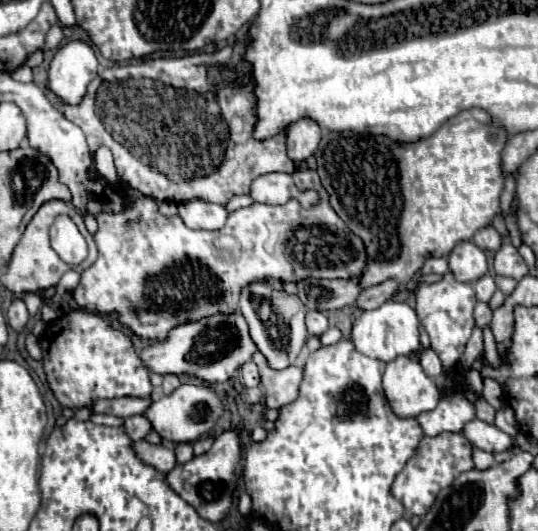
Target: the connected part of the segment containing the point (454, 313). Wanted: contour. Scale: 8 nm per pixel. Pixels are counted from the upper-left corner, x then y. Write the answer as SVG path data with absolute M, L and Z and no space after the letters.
M445 273L445 277L437 283L421 283L415 291L417 295L417 315L429 333L431 349L439 355L445 375L453 371L453 367L459 363L465 345L471 337L471 331L475 327L473 321L473 307L475 307L475 291L471 283L461 283L453 277L453 273Z

